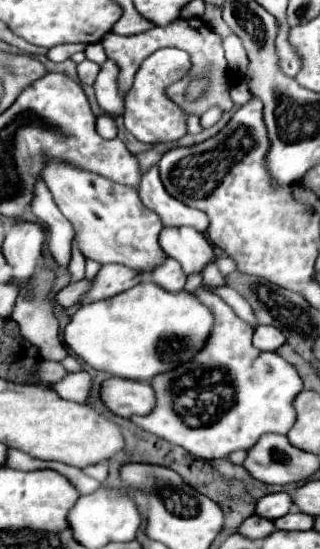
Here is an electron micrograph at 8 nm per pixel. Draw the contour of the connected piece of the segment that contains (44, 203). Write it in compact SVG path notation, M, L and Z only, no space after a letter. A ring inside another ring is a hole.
M37 182L35 198L31 202L31 212L37 216L37 222L47 228L47 246L57 266L63 270L69 268L73 226L53 202L45 182Z

